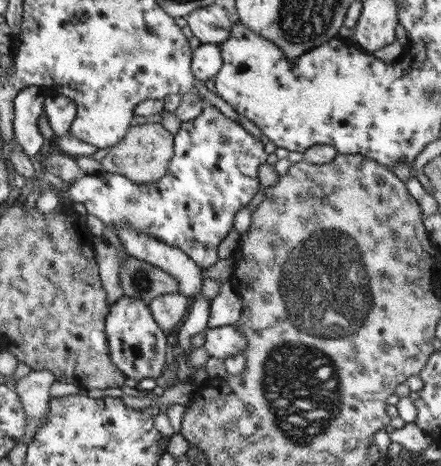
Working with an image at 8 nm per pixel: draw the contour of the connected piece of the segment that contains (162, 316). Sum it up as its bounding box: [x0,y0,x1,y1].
[147,292,189,332]

